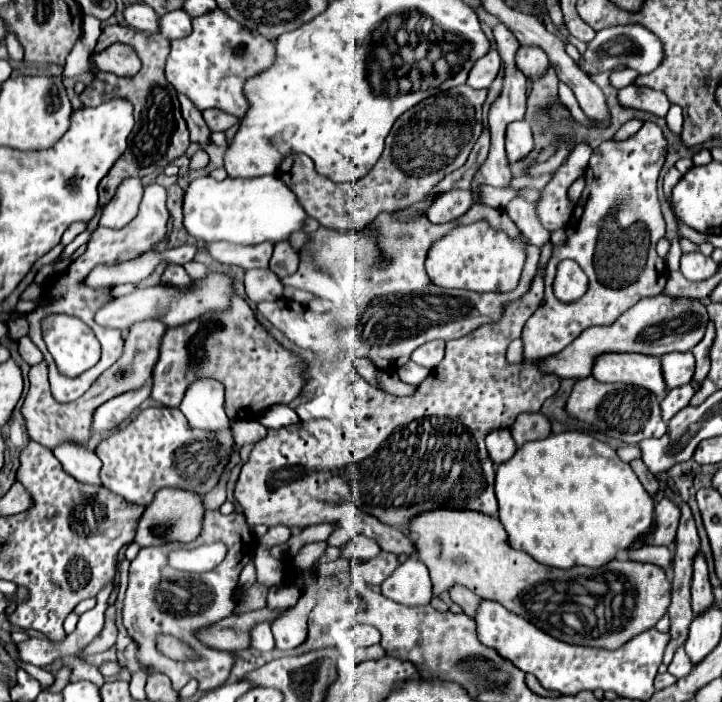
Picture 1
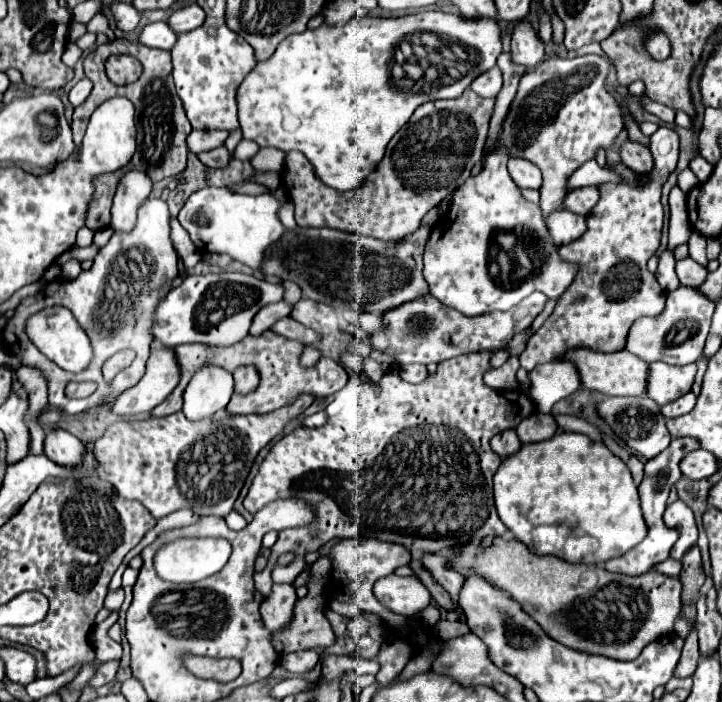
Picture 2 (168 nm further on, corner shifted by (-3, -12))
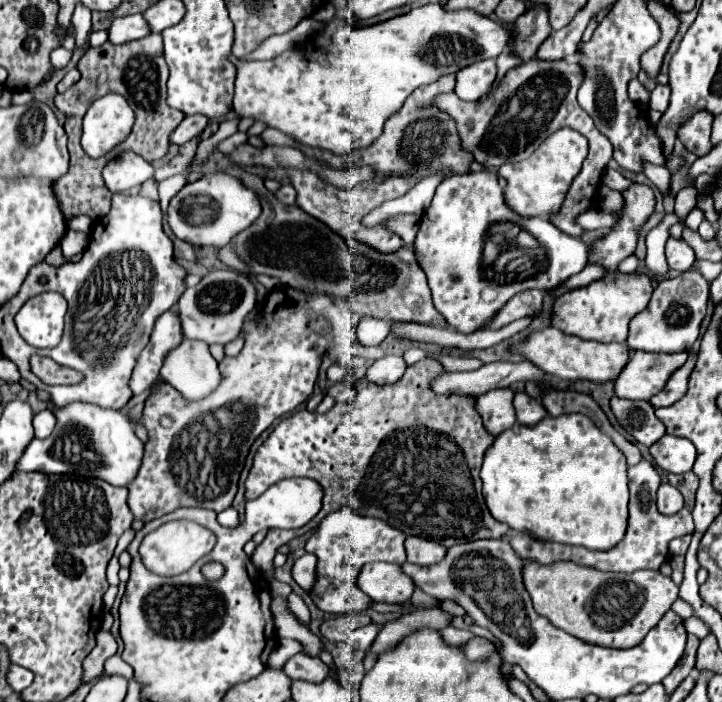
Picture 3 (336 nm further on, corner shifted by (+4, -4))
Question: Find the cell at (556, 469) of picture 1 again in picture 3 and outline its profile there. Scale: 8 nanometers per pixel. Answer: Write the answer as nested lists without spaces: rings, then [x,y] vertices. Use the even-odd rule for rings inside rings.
[[[562,414],[558,418],[546,416],[540,424],[536,426],[522,426],[516,424],[510,430],[502,432],[500,436],[496,436],[496,440],[492,442],[492,446],[486,450],[484,454],[484,462],[482,462],[482,470],[480,470],[480,478],[482,478],[482,494],[486,500],[486,506],[490,510],[490,514],[508,524],[512,530],[518,532],[526,532],[532,534],[538,540],[550,540],[550,542],[560,542],[560,544],[574,544],[574,546],[584,546],[588,550],[608,550],[612,546],[616,546],[622,538],[624,538],[624,530],[628,524],[628,478],[626,478],[626,458],[624,454],[614,446],[612,438],[602,434],[596,424],[584,416],[584,414]]]

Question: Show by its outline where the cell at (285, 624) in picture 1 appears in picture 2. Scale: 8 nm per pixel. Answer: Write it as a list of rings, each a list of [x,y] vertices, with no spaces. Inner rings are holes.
[[[301,650],[301,652],[291,652],[291,654],[285,654],[281,658],[281,666],[285,666],[289,672],[307,672],[311,670],[319,660],[319,654],[315,650]]]

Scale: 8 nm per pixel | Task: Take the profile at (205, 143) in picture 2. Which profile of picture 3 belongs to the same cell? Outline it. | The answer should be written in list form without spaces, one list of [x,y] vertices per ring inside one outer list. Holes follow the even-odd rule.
[[[186,116],[178,124],[178,128],[172,132],[170,142],[174,142],[174,144],[180,146],[180,144],[188,142],[190,138],[194,138],[196,134],[200,134],[206,128],[206,124],[208,124],[208,118],[206,116]]]

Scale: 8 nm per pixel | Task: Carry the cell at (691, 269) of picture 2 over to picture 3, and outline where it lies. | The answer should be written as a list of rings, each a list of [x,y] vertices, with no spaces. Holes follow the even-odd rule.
[[[668,238],[666,242],[666,262],[670,268],[686,272],[694,264],[694,250],[684,242],[676,238]]]

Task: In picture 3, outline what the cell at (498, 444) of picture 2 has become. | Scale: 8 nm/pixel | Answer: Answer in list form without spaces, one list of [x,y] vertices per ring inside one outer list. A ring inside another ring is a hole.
[[[498,388],[486,394],[480,394],[476,400],[476,410],[480,412],[484,426],[492,436],[512,428],[516,424],[516,414],[512,406],[514,392],[510,388]]]

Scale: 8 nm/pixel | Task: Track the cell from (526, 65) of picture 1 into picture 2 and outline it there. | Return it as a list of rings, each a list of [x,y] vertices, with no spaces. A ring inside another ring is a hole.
[[[529,20],[517,22],[511,40],[511,60],[513,64],[521,64],[525,68],[535,68],[545,58],[543,42],[537,38]]]

